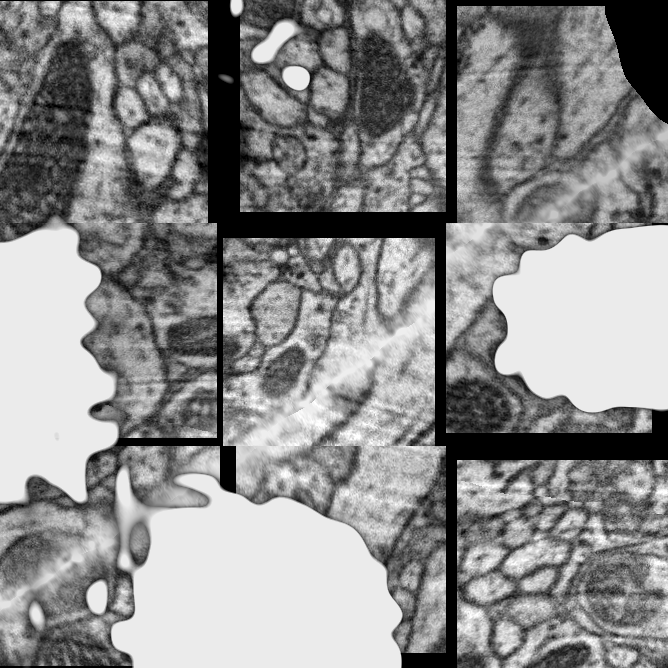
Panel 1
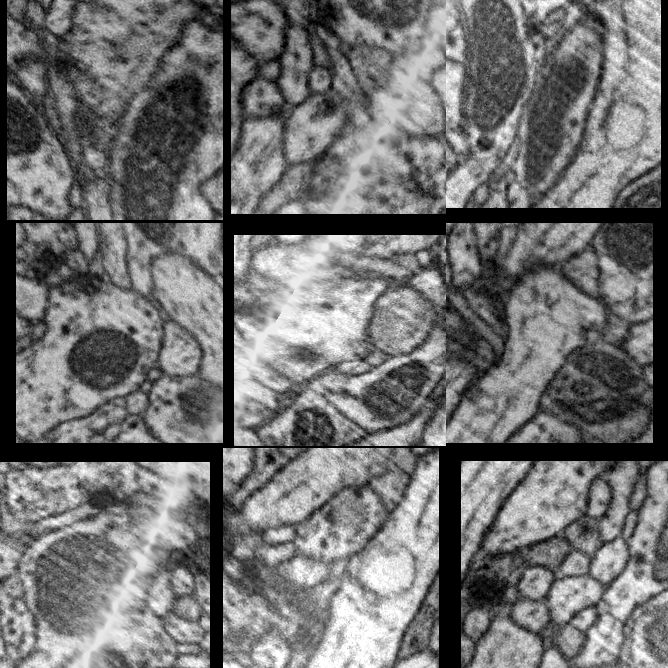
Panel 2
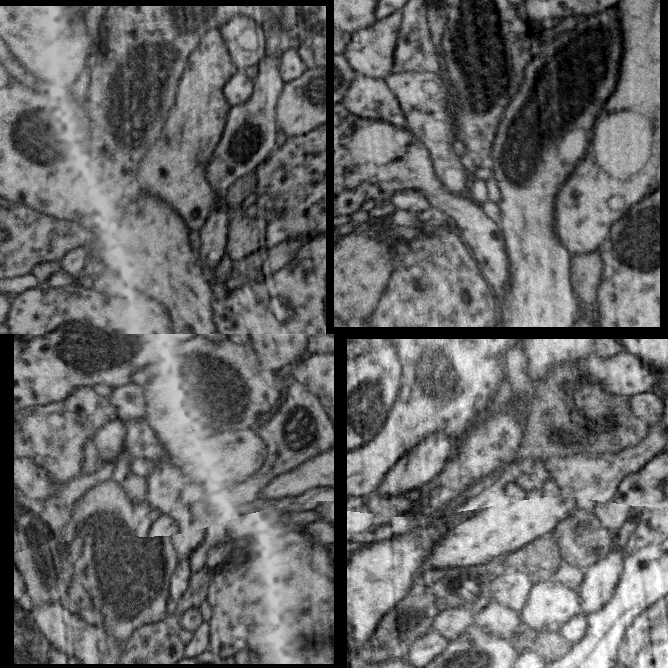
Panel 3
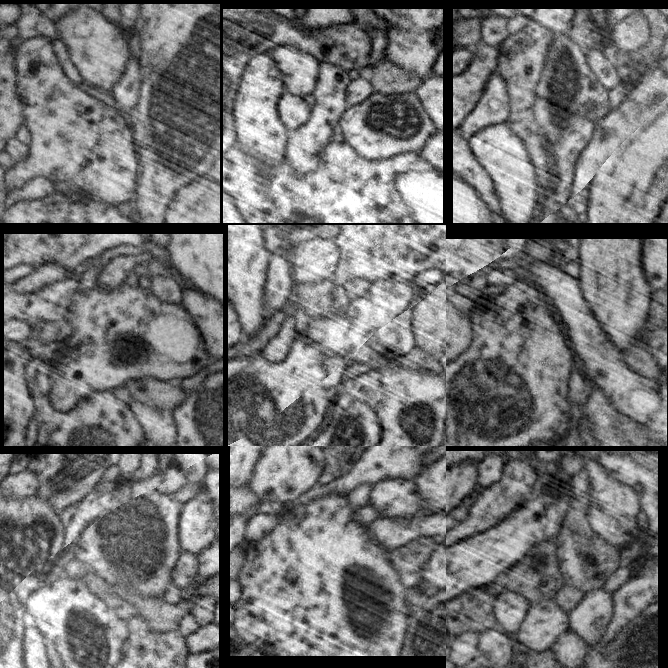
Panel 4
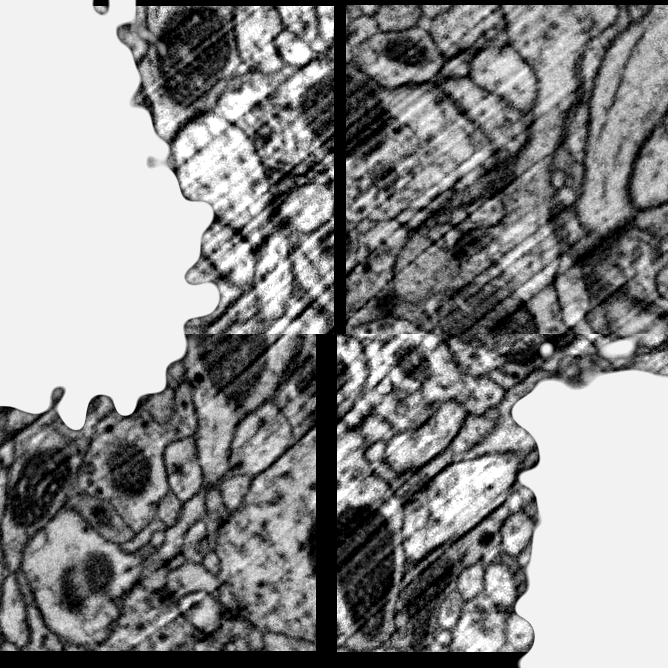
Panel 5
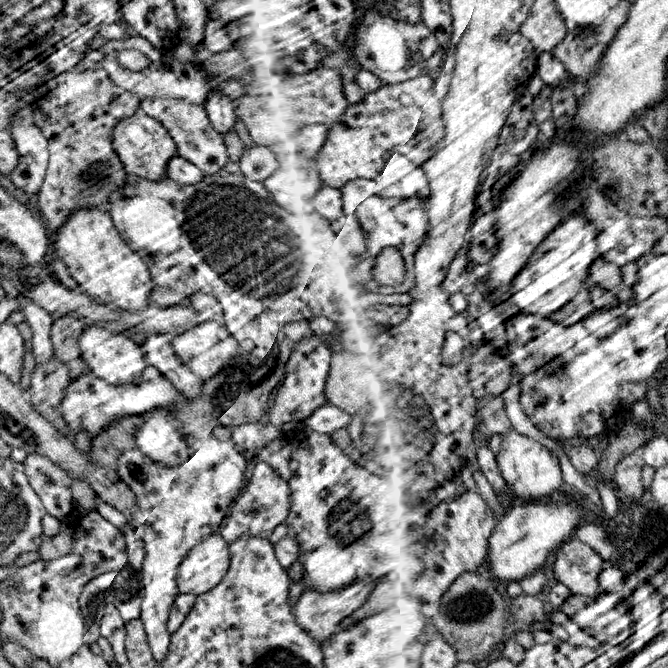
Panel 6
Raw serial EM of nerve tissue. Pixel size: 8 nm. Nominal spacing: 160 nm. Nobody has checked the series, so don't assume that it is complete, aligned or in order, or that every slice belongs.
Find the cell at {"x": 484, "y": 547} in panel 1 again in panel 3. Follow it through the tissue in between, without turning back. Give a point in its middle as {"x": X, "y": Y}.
{"x": 512, "y": 591}

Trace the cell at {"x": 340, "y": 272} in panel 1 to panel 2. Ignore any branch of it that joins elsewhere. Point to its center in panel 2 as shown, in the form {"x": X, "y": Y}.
{"x": 462, "y": 248}

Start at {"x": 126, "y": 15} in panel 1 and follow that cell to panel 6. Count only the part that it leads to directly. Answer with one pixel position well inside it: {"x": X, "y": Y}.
{"x": 198, "y": 142}

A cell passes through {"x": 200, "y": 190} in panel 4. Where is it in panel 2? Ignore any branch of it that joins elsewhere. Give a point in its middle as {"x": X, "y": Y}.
{"x": 194, "y": 300}

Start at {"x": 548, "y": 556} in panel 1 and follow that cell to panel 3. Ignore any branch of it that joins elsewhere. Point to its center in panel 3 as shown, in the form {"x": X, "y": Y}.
{"x": 553, "y": 604}

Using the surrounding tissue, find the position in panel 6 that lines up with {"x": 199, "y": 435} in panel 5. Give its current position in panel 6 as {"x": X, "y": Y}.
{"x": 139, "y": 549}

